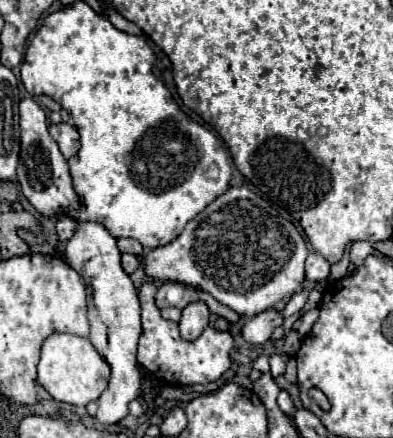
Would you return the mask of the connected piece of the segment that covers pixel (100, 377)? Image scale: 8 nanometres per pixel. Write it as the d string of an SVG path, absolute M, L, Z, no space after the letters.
M53 332L41 344L37 380L57 402L65 402L71 406L87 406L89 402L95 402L107 388L109 364L103 360L103 356L93 348L93 344L87 338L73 336L67 332Z

